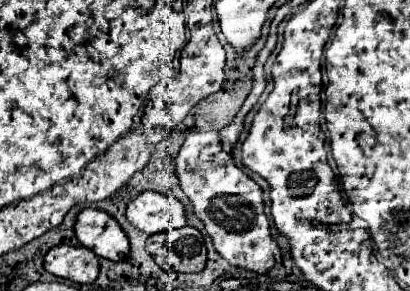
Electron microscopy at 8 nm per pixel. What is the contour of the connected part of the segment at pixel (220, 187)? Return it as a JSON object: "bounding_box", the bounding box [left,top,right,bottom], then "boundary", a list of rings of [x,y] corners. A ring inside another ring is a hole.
{"bounding_box":[176,64,282,274],"boundary":[[[258,64],[254,68],[254,88],[248,94],[242,110],[236,114],[234,122],[218,132],[190,132],[176,158],[180,186],[190,198],[194,214],[204,222],[206,232],[212,236],[218,254],[232,266],[258,274],[266,274],[274,266],[274,262],[282,256],[282,248],[270,234],[270,224],[264,214],[262,188],[234,164],[228,148],[234,148],[234,144],[238,142],[244,130],[244,118],[258,102],[264,88],[266,74],[262,70],[262,64]]]}

